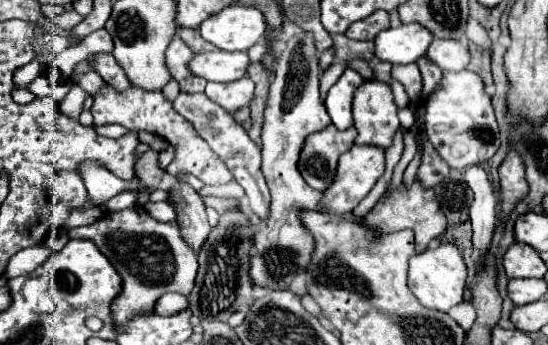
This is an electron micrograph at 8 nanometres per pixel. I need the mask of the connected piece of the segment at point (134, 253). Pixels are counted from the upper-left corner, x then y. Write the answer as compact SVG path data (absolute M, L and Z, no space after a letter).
M140 204L118 212L106 212L90 226L68 230L68 236L92 240L120 274L122 290L110 306L116 326L124 326L136 316L154 314L156 300L166 292L190 294L194 288L198 260L192 248L184 244L178 222L158 222Z

